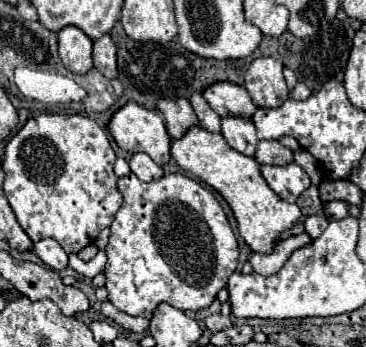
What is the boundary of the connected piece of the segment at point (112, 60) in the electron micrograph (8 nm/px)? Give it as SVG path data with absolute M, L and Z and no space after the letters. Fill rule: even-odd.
M108 34L94 42L92 60L94 60L94 68L100 70L106 78L116 78L118 74L116 72L116 46Z

